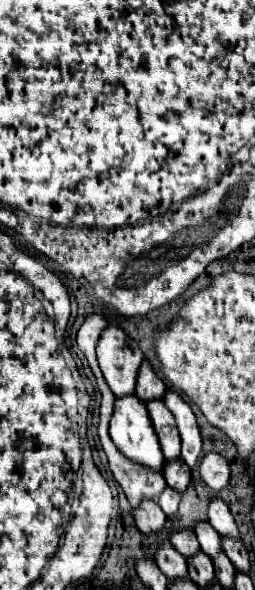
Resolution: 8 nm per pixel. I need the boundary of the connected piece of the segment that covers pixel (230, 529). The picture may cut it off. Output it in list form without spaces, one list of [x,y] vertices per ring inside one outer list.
[[[211,500],[209,504],[209,514],[207,514],[209,524],[225,538],[239,538],[237,524],[223,500]]]

